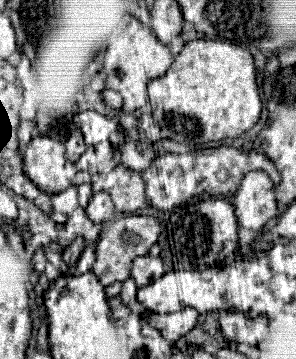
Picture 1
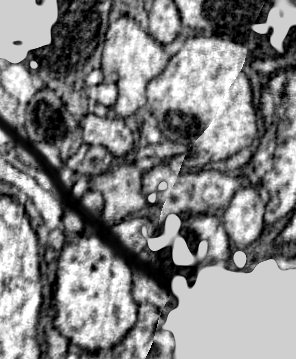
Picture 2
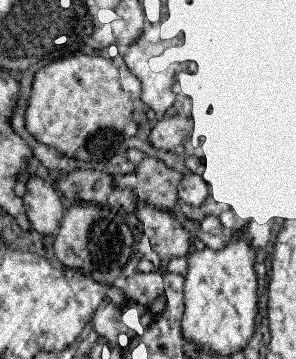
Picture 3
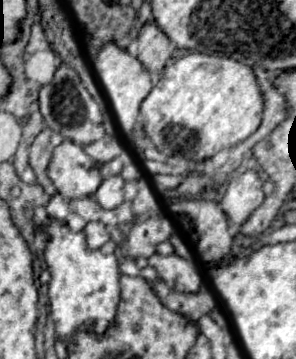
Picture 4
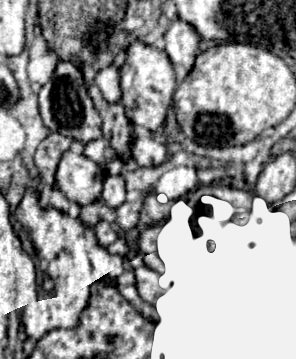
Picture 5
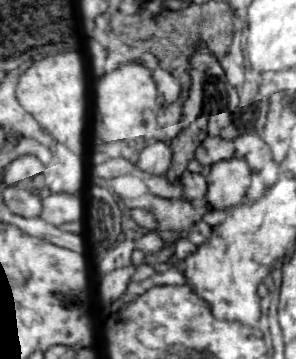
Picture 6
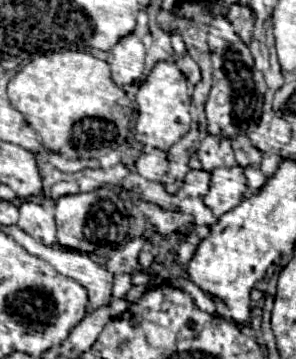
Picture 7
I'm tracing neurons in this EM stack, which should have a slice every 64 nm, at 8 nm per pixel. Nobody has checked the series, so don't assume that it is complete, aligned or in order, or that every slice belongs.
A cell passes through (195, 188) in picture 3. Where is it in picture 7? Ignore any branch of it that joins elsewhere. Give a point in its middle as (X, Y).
(197, 182)

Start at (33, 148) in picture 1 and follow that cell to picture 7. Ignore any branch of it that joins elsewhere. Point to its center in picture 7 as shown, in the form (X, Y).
(228, 184)

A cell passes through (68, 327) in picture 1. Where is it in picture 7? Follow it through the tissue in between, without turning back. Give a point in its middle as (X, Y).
(228, 265)

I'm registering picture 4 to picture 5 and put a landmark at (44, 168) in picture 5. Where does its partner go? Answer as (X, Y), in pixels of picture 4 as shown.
(40, 166)

